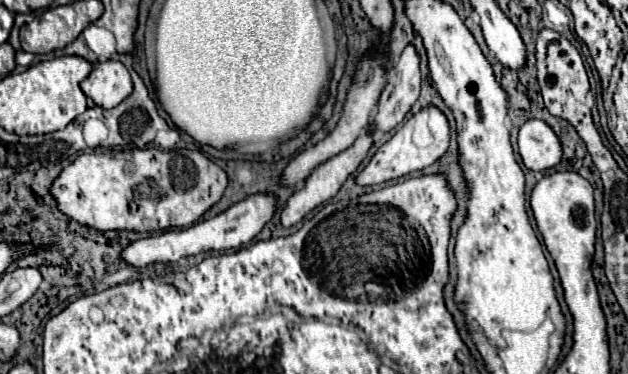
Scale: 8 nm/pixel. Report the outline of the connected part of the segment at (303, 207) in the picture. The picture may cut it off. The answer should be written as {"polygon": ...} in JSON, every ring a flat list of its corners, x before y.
{"polygon":[[364,130,364,132,356,138,356,142,354,142,350,148,346,148,344,152,340,152,340,154,336,154,334,158,326,160,324,164,320,164,320,166,312,172,312,176,308,176,304,188,296,190,296,192,288,198,288,202,284,204,284,210,280,212,280,224,286,226,286,228,290,228,290,226,298,224,298,222,300,222,306,214,310,214,314,208,318,208,322,202,326,202,326,200,330,200,332,196,336,196,336,192,340,190,340,186,344,184,344,180,346,180,346,178,360,166,360,162,366,158,370,146,372,146,372,132,370,132,370,130]]}

